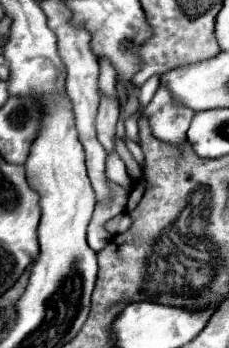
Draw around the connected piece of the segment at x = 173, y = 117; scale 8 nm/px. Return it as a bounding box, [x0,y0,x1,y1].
[143,89,195,147]

